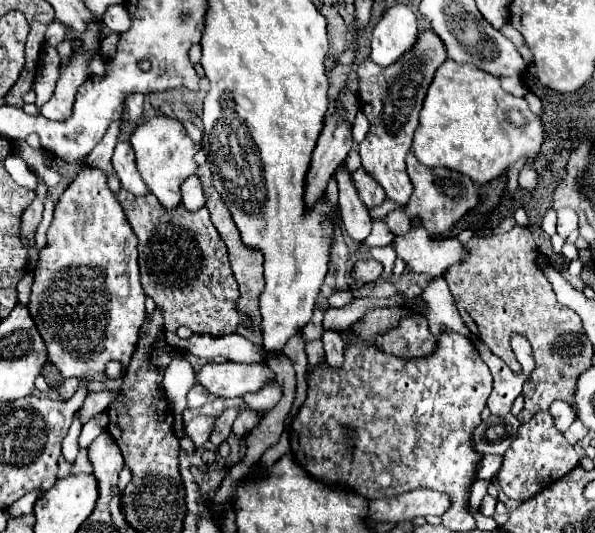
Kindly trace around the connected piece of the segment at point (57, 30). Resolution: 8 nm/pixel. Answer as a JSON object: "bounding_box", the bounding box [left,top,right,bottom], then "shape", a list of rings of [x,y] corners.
{"bounding_box":[47,20,65,48],"shape":[[[55,20],[55,22],[47,28],[47,44],[51,44],[53,48],[57,48],[57,44],[59,44],[63,38],[65,38],[65,26],[63,26],[59,20]]]}

